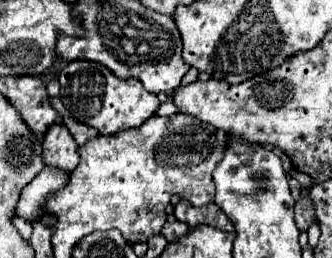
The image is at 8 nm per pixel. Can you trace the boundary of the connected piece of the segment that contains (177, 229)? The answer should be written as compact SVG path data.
M166 222L164 228L162 228L162 236L164 236L168 242L178 240L178 238L184 236L186 232L188 232L188 226L186 226L186 224L180 224L180 222Z

